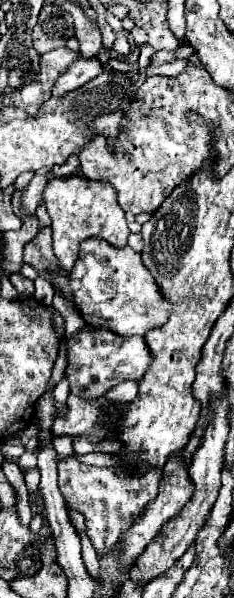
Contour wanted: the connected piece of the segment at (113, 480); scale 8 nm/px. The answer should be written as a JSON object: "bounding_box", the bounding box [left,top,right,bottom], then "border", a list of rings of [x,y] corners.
{"bounding_box":[58,455,162,559],"border":[[[74,455],[58,461],[58,485],[64,501],[70,509],[84,513],[86,533],[100,559],[114,551],[136,517],[140,517],[146,505],[158,497],[160,481],[162,469],[148,469],[144,475],[138,475],[132,467],[90,467],[80,463]]]}

